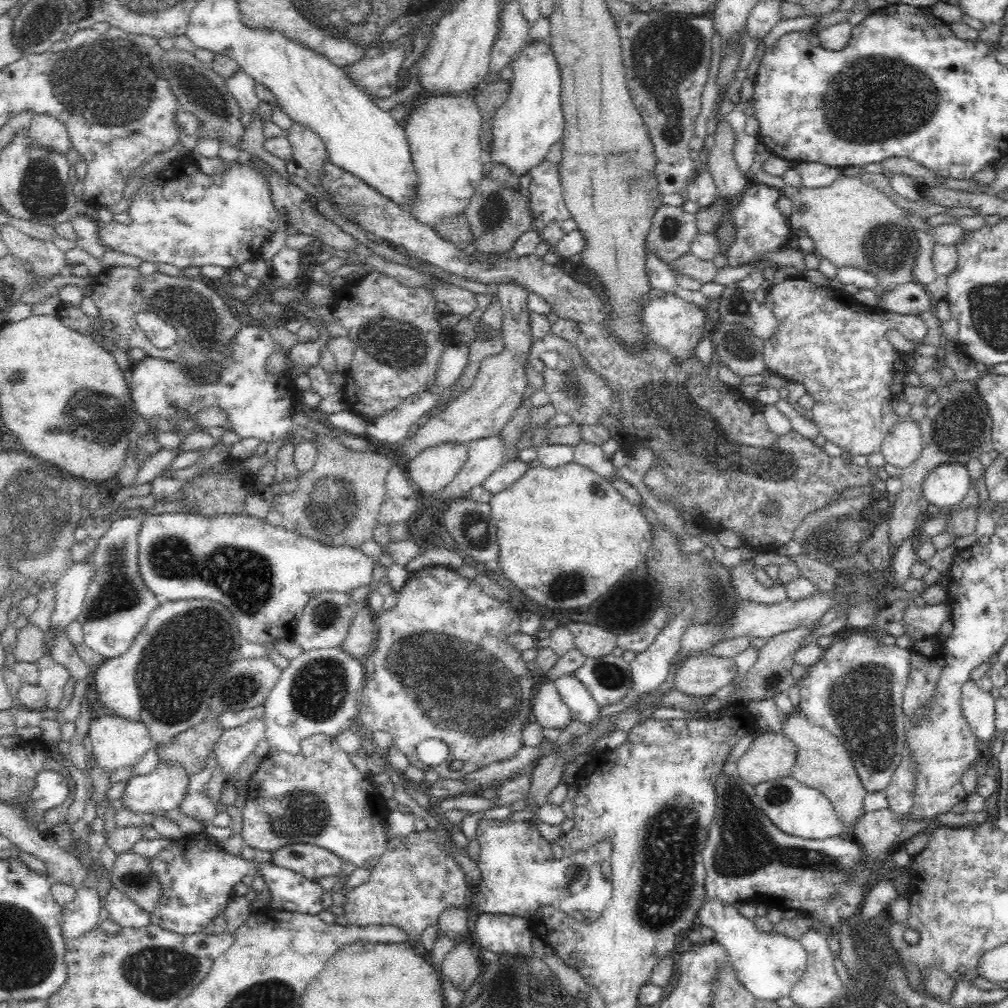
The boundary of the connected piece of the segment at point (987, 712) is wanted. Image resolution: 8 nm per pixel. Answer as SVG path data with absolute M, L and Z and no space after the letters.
M969 679L961 689L961 708L972 732L984 742L992 743L998 732L995 729L995 699L990 691L981 690L972 679Z

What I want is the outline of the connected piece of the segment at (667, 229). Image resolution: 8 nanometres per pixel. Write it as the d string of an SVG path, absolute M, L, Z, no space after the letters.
M680 203L676 207L663 205L653 217L652 225L647 234L647 248L667 265L675 263L676 258L690 253L690 246L697 235L696 214L685 212Z

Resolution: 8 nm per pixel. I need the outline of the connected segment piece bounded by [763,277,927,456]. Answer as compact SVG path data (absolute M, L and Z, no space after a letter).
M803 277L788 278L769 287L764 303L776 317L777 329L765 342L763 361L770 372L787 381L804 384L806 393L814 399L810 419L820 429L820 440L830 440L852 455L869 456L880 451L885 436L901 421L890 405L895 400L894 396L902 392L902 380L910 370L903 354L894 349L886 338L886 332L896 329L907 341L923 342L926 324L919 316L896 314L863 305L838 286L816 286Z

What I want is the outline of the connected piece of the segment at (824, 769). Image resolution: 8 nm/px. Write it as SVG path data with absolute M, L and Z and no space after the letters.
M797 710L783 718L782 734L796 745L797 758L791 776L806 786L819 790L829 802L840 822L850 828L864 816L864 796L866 789L858 777L855 765L847 750L832 733L818 725L813 725Z

